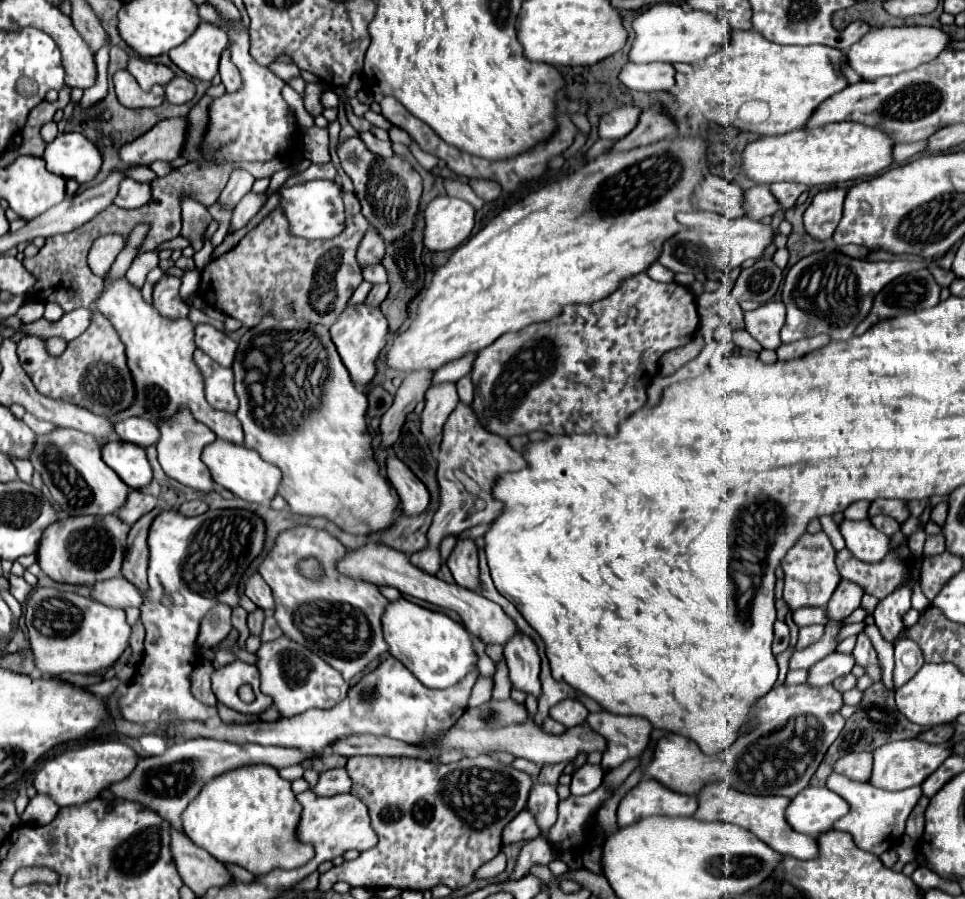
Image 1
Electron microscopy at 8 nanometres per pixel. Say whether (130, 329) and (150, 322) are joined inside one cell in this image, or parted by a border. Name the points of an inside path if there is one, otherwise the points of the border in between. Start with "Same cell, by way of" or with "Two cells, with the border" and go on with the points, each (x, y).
Same cell, by way of (137, 322)

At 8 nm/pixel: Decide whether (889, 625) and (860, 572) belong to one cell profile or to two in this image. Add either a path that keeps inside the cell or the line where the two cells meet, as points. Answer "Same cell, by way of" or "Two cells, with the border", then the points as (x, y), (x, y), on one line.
Two cells, with the border (879, 600), (888, 598), (888, 595), (903, 587), (904, 583), (907, 583), (909, 576), (911, 576), (913, 569)

